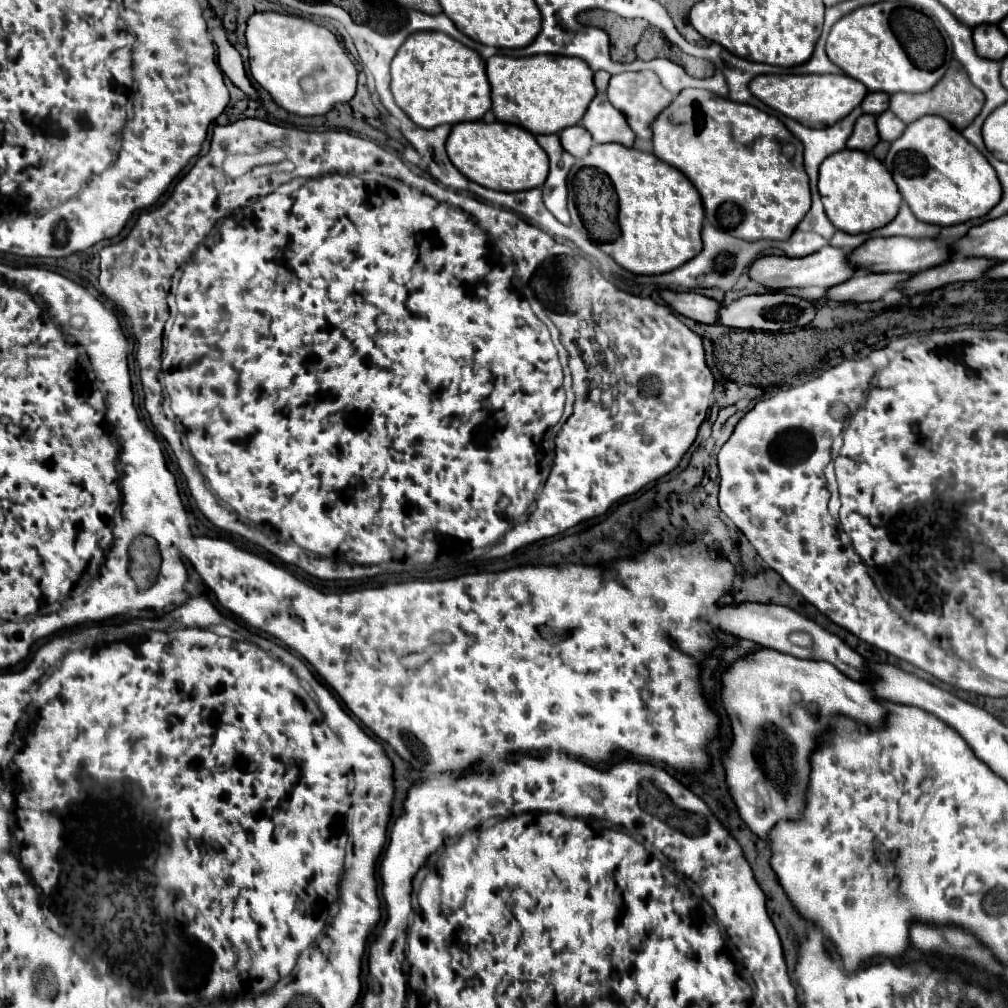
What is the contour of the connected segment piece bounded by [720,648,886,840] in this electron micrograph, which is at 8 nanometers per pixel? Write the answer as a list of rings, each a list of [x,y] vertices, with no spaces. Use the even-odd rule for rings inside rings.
[[[760,648],[744,658],[734,660],[722,674],[722,708],[726,710],[732,724],[732,744],[722,752],[722,764],[726,772],[726,784],[734,798],[740,818],[748,828],[762,840],[768,838],[768,830],[778,820],[800,818],[806,798],[810,754],[816,748],[816,736],[824,732],[836,714],[852,716],[866,728],[882,726],[886,710],[876,702],[876,696],[862,682],[844,678],[836,666],[818,660],[802,660],[790,654],[782,654],[772,648]]]

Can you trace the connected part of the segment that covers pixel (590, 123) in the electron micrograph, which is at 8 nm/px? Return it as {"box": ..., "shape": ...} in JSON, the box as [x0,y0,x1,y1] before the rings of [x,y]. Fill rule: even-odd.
{"box":[582,94,634,146],"shape":[[[596,94],[596,98],[590,102],[582,126],[592,134],[594,142],[606,144],[606,142],[622,142],[622,140],[632,140],[626,142],[624,146],[634,144],[634,132],[630,130],[624,114],[620,114],[606,98],[606,94]]]}

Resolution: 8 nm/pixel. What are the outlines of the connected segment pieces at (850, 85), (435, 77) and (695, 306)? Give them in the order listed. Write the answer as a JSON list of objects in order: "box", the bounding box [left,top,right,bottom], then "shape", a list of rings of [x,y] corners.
[{"box":[750,74,868,128],"shape":[[[762,74],[750,82],[750,92],[758,96],[770,108],[802,122],[808,128],[822,128],[836,124],[840,118],[848,116],[868,94],[866,86],[856,82],[846,74]]]},{"box":[392,32,492,128],"shape":[[[414,32],[406,38],[392,60],[392,94],[420,128],[482,120],[492,104],[486,60],[444,32]]]},{"box":[660,290,722,324],"shape":[[[660,290],[660,296],[682,316],[688,316],[702,324],[716,324],[718,322],[718,310],[722,302],[696,294],[696,292],[672,292],[672,290]]]}]

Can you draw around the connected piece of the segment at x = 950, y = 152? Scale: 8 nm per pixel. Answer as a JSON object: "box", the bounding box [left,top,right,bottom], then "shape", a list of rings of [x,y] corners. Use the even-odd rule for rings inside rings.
{"box":[884,116,1000,226],"shape":[[[922,116],[916,122],[908,124],[904,134],[896,142],[892,142],[884,166],[898,184],[898,190],[904,202],[910,206],[912,214],[928,224],[940,224],[940,226],[962,224],[972,218],[986,216],[988,210],[992,210],[992,206],[1000,202],[1000,182],[996,178],[994,168],[964,136],[960,136],[960,132],[954,126],[950,126],[940,116]]]}

